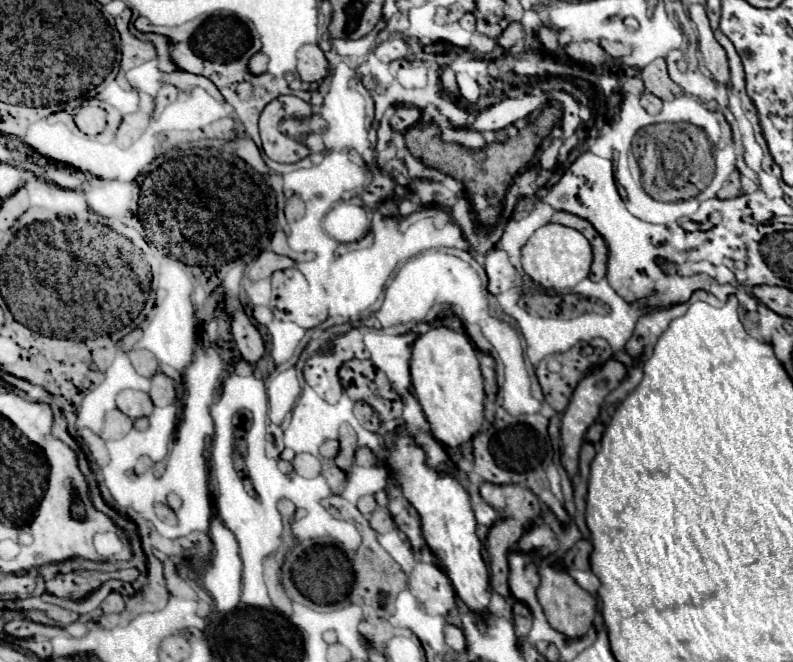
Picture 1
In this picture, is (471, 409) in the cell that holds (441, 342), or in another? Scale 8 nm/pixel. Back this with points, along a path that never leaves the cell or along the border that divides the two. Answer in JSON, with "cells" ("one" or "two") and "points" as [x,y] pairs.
{"cells":"one","points":[[468,408]]}

